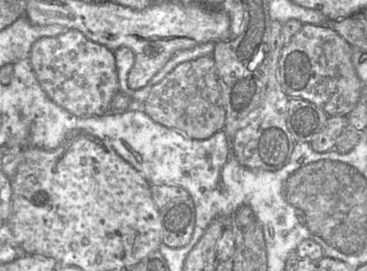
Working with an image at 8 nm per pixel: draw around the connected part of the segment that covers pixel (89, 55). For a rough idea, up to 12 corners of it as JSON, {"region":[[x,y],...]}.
{"region":[[77,29],[39,38],[30,62],[75,116],[110,112],[114,51]]}

